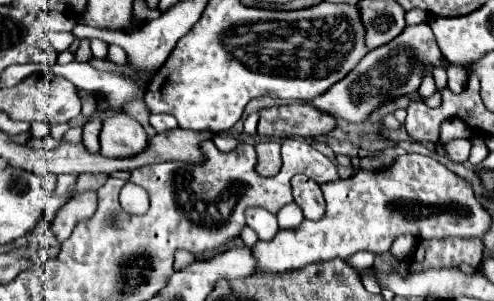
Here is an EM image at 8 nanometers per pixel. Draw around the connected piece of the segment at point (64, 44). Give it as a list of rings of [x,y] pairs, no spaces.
[[[49,30],[49,32],[47,32],[47,40],[53,44],[53,48],[55,48],[57,52],[63,52],[63,50],[67,50],[67,48],[71,46],[71,42],[73,42],[75,38],[73,38],[71,32],[53,32],[53,30]]]

